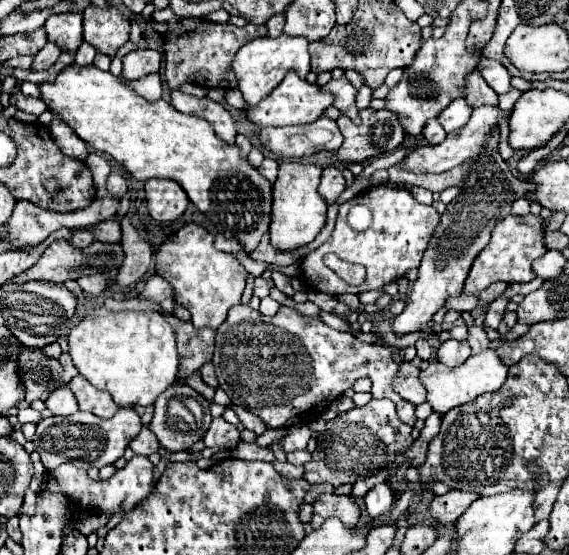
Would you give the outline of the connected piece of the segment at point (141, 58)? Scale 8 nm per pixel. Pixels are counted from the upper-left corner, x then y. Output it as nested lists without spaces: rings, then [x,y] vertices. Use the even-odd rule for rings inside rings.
[[[132,50],[122,58],[122,76],[126,80],[138,80],[142,76],[154,74],[160,70],[160,54],[156,50]]]

